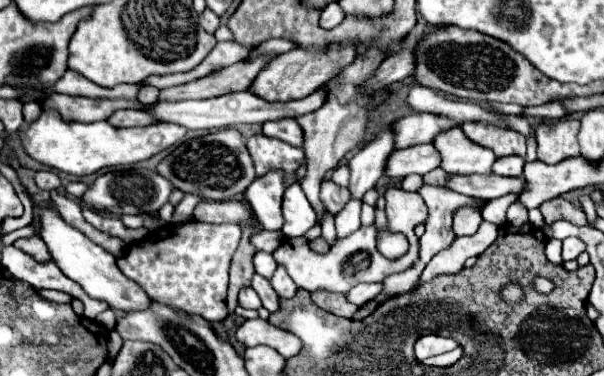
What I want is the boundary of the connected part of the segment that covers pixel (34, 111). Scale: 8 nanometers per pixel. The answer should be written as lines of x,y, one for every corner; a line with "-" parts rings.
26,100
24,102
24,120
26,120
26,124
34,122
40,116
40,112
42,112
42,108
36,100

